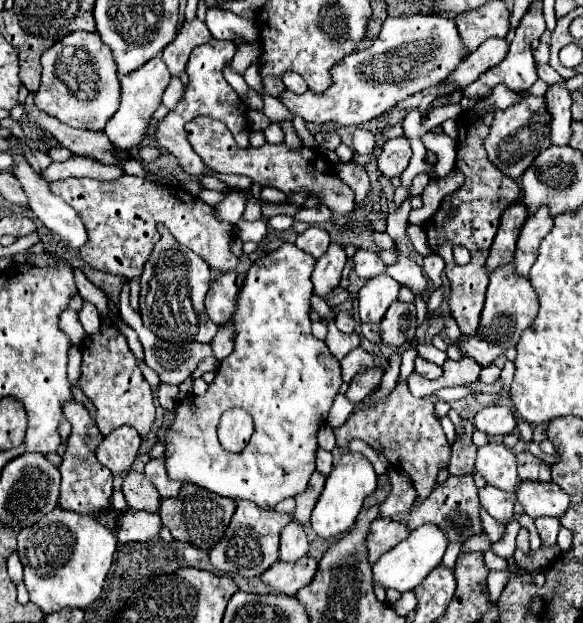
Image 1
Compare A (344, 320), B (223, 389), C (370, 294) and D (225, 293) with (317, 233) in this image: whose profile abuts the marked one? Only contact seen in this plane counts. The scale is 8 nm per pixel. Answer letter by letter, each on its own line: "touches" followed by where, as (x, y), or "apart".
A: apart
B: touches (306, 252)
C: apart
D: apart

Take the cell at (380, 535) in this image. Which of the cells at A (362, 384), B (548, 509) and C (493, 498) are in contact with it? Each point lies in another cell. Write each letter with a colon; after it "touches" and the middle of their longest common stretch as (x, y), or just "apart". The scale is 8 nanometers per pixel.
A: apart
B: apart
C: apart

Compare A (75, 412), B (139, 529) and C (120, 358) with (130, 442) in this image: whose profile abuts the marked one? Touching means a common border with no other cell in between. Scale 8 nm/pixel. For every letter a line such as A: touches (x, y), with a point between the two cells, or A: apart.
A: touches (98, 461)
B: apart
C: touches (126, 425)

